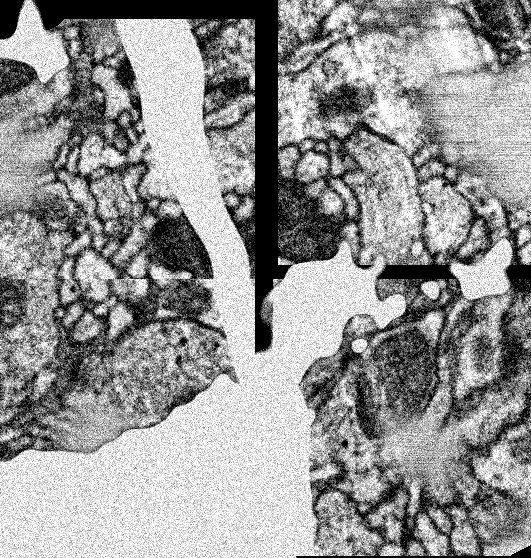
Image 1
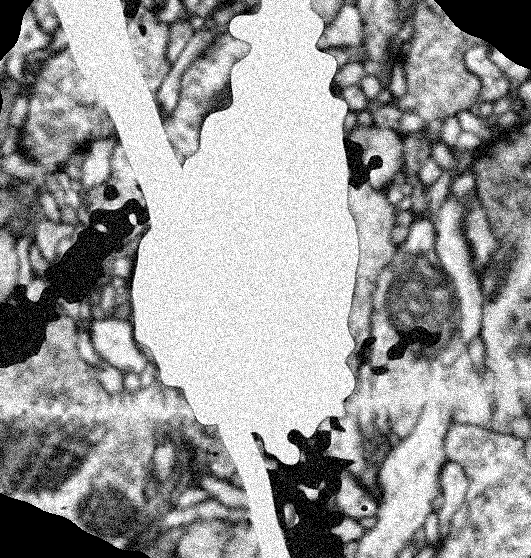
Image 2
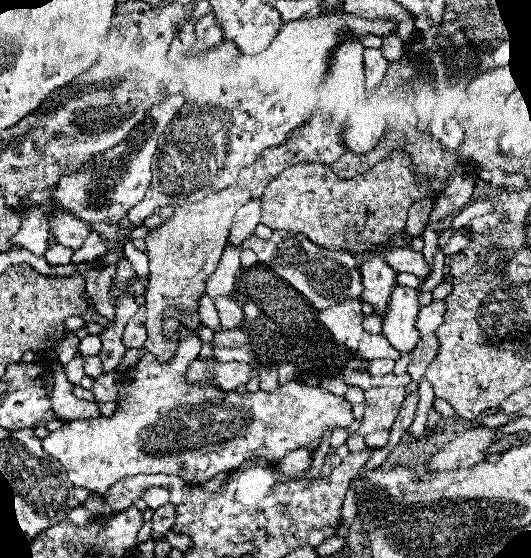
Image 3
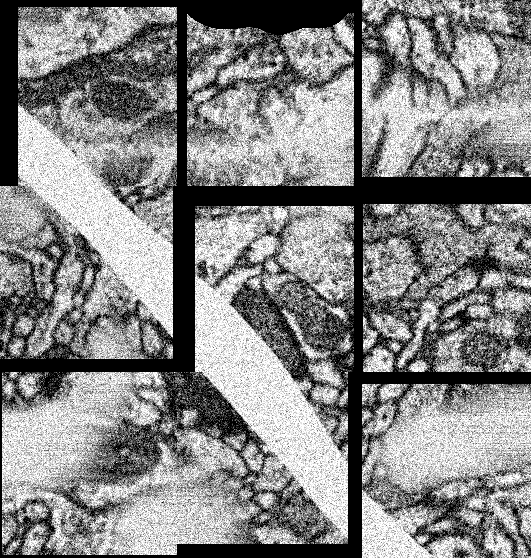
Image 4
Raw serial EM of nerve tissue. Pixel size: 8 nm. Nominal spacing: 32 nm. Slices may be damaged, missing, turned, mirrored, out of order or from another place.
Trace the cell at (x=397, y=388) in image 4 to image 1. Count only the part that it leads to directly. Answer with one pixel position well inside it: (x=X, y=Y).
(x=70, y=293)

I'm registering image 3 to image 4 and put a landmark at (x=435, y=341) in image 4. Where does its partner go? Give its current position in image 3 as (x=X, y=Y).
(x=446, y=263)

